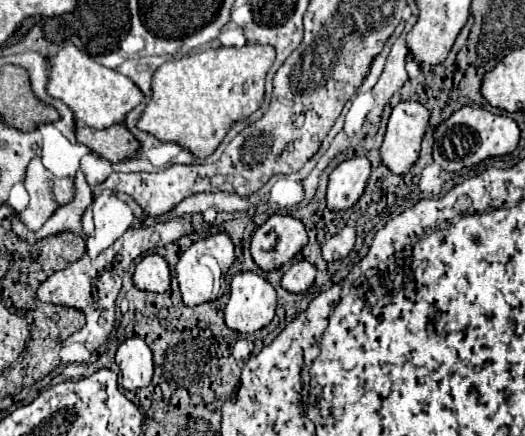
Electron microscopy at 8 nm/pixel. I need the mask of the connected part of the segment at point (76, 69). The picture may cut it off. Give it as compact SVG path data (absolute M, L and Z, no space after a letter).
M68 45L58 55L50 57L50 69L52 75L48 81L48 93L54 99L64 101L74 111L76 119L84 121L88 127L106 129L116 123L124 123L126 115L144 101L144 93L130 77L96 63L74 45Z

